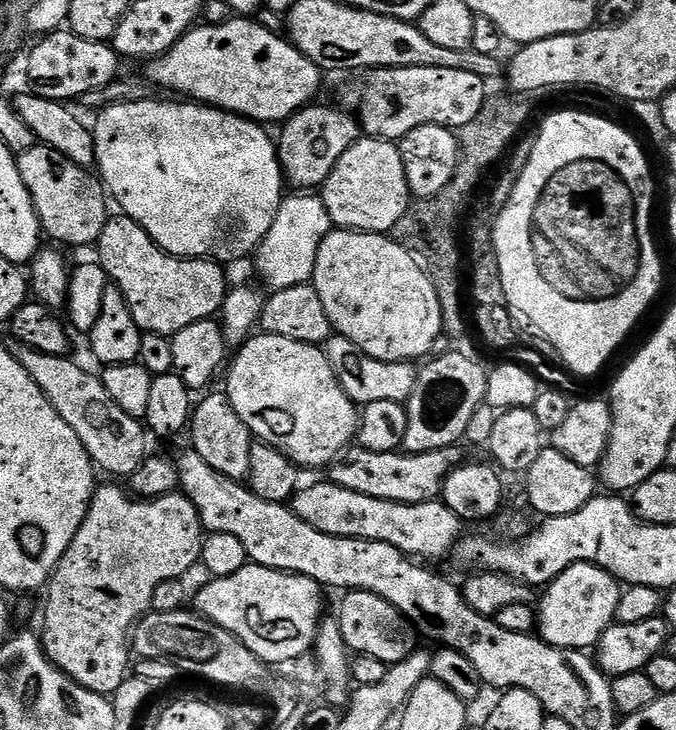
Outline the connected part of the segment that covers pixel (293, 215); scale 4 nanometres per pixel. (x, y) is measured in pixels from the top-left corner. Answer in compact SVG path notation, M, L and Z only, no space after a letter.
M285 195L280 201L274 226L270 226L270 234L262 238L254 253L256 272L261 280L259 283L272 292L309 283L314 274L314 266L318 262L318 246L322 246L322 242L333 230L332 219L330 214L326 214L326 206L319 195Z

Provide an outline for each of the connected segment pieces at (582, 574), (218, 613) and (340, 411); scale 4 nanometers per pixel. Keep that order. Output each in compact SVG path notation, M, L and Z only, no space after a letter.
M593 564L570 566L543 589L544 597L541 598L540 604L538 600L538 635L540 639L550 646L559 648L595 649L599 645L604 631L615 621L621 591L621 581L616 580L609 572L598 566Z
M251 562L238 570L238 574L212 578L207 582L209 584L197 596L195 593L195 611L237 636L265 665L288 664L300 655L313 651L316 631L320 629L325 611L325 593L318 582L293 572L270 570Z
M253 334L245 344L235 349L227 365L226 376L227 372L226 395L230 398L230 406L234 406L234 414L242 418L257 441L282 450L282 454L286 454L301 469L327 469L356 440L356 430L360 426L358 406L348 397L346 390L342 390L334 370L330 370L323 347L294 342L290 338Z

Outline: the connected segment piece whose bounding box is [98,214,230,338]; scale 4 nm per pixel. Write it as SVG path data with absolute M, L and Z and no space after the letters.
M123 214L113 215L106 222L99 248L98 262L106 270L109 281L122 290L122 298L126 298L126 306L130 306L130 314L134 314L141 333L153 332L170 338L178 330L194 326L194 322L213 319L228 297L230 283L217 261L171 256L154 243L138 222Z

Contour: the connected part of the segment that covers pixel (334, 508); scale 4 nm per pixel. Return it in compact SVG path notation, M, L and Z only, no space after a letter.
M331 482L323 483L301 487L290 501L292 512L302 522L310 522L314 530L322 530L322 534L390 542L390 546L398 546L406 555L425 561L440 560L447 552L449 555L462 536L462 522L439 499L425 504L403 504L370 498L370 494L358 494L358 490L346 490Z

